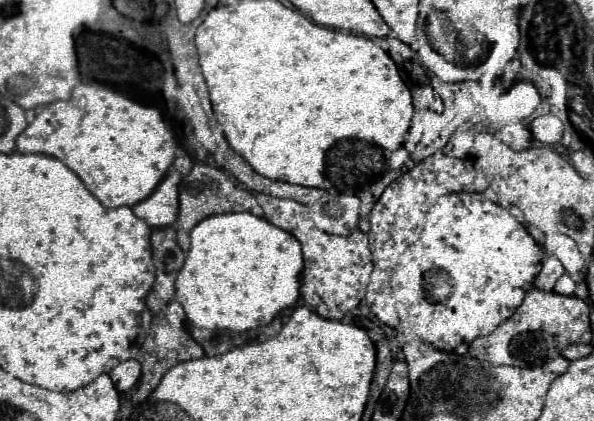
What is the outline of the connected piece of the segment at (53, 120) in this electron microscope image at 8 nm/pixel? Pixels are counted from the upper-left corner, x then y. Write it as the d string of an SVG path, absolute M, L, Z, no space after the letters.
M81 83L69 101L49 103L17 137L19 153L43 153L71 167L105 207L133 207L163 179L178 144L157 107L137 103L121 91Z

